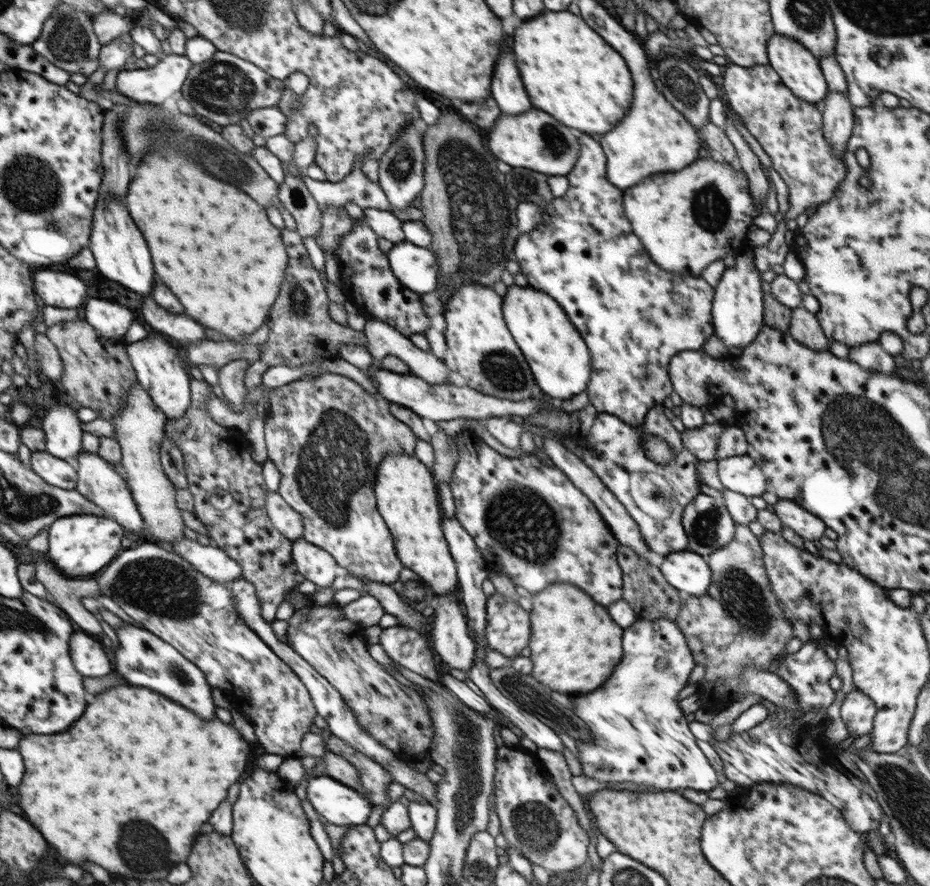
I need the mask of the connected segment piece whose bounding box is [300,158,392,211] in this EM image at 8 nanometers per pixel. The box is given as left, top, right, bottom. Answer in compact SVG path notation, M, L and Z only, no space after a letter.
M357 158L352 173L338 183L316 181L305 175L300 176L300 179L308 187L314 201L321 207L330 205L343 208L346 203L352 202L363 210L374 208L391 211L392 205L379 183L364 177L361 161L361 158Z

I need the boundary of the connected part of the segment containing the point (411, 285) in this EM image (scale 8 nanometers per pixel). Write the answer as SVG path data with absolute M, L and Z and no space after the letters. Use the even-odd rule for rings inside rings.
M403 240L387 252L387 257L392 274L410 291L422 295L437 288L437 256L429 247Z

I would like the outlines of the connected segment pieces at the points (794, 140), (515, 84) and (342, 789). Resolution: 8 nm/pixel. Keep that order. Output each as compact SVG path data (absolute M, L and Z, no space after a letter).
M728 63L718 81L724 88L730 108L740 116L750 134L756 137L756 141L770 157L774 170L789 188L790 208L784 220L777 224L776 231L766 245L753 249L754 263L761 276L775 265L782 265L792 249L786 221L804 214L812 206L819 207L820 204L828 203L836 194L839 184L846 181L848 170L844 160L834 155L832 145L824 137L821 105L798 98L770 64L744 68Z
M510 48L504 50L496 64L492 78L492 98L496 100L502 114L520 114L532 108Z
M325 774L309 778L306 796L318 814L338 826L365 824L372 812L363 794Z

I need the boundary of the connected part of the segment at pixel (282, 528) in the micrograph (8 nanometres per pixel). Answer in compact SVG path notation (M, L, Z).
M268 491L268 518L274 527L292 542L303 537L303 522L299 512L296 512L278 491Z

